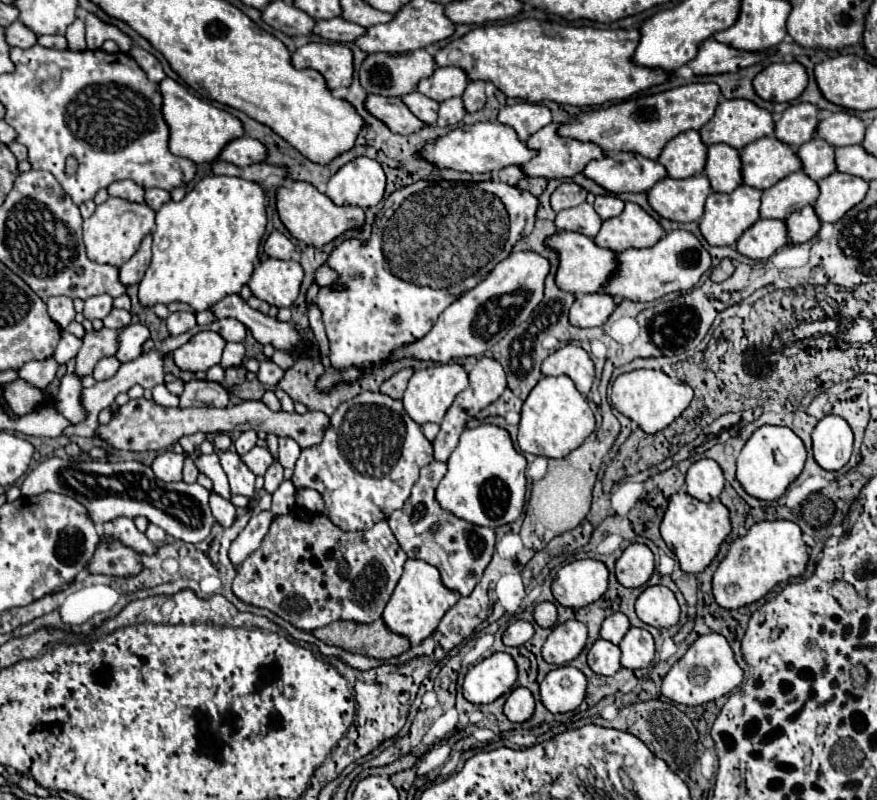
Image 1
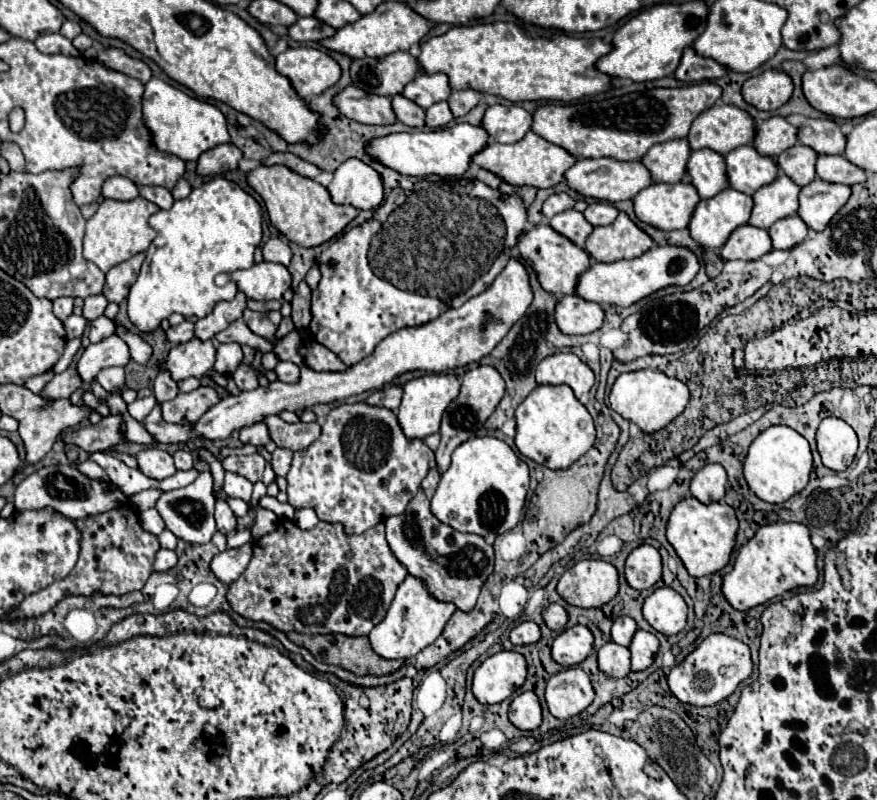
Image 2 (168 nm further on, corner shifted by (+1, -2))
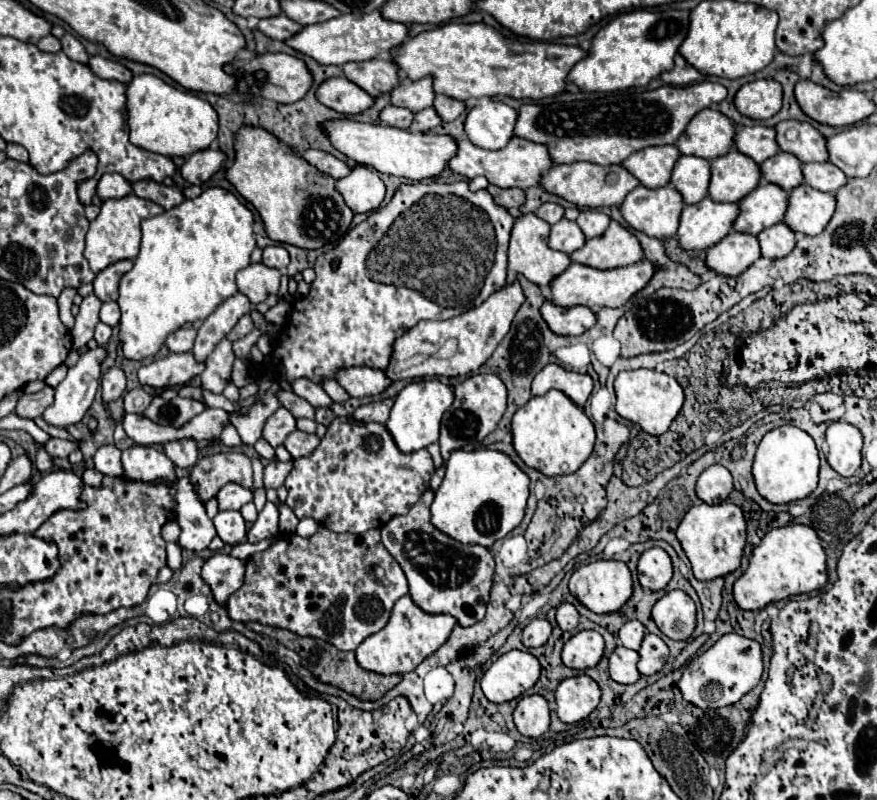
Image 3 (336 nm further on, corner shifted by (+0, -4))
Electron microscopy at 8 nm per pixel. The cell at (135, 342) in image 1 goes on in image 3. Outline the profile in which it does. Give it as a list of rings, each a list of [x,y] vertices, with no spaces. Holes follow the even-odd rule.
[[[98,346],[94,350],[88,350],[84,354],[80,354],[80,360],[68,368],[68,376],[56,386],[56,396],[54,396],[54,404],[46,408],[44,412],[44,420],[52,426],[58,426],[58,428],[66,428],[70,424],[76,424],[84,418],[86,410],[90,408],[92,400],[94,400],[94,394],[98,390],[98,380],[100,380],[100,366],[102,362],[106,360],[108,356],[108,350],[104,346]]]

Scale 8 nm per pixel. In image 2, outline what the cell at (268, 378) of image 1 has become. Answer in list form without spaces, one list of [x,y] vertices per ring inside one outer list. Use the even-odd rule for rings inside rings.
[[[277,362],[275,372],[281,382],[297,382],[299,380],[299,368],[293,362]]]

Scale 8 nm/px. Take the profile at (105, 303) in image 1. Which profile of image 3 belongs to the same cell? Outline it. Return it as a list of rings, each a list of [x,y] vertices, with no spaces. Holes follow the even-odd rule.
[[[90,294],[90,296],[86,296],[86,298],[82,300],[80,312],[78,312],[78,316],[76,316],[76,324],[74,324],[72,332],[70,332],[70,334],[72,334],[72,342],[74,342],[74,350],[84,348],[84,346],[92,340],[94,328],[96,328],[96,324],[100,322],[100,320],[98,320],[100,306],[102,306],[102,302],[100,302],[98,296],[94,296],[94,294]]]

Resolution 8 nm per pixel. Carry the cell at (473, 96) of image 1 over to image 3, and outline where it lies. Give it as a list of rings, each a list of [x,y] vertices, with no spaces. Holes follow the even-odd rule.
[[[440,94],[434,100],[434,108],[438,110],[438,114],[440,114],[440,118],[444,122],[452,122],[452,120],[456,120],[466,110],[466,104],[462,100],[454,100],[450,96],[442,96]]]

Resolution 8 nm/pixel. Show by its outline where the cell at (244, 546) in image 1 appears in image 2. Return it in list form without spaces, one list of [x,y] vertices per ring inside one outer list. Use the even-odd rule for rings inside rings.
[[[245,544],[241,548],[233,548],[233,550],[225,550],[225,552],[219,552],[211,560],[211,572],[223,584],[229,586],[245,572],[249,560],[251,560],[251,544]]]

